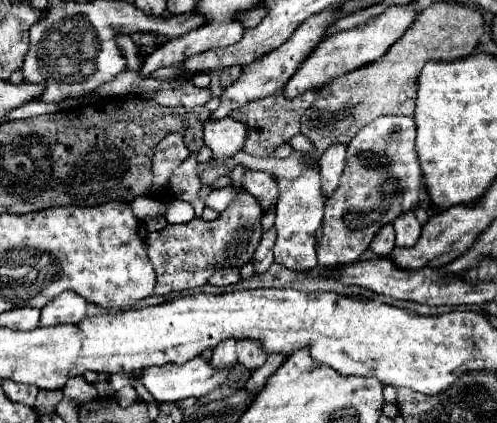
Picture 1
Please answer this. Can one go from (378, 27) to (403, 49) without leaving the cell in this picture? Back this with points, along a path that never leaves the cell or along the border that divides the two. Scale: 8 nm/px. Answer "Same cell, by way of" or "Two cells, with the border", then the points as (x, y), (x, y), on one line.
Two cells, with the border (347, 73), (352, 73), (357, 69), (361, 69), (361, 67), (366, 67), (383, 57), (391, 48), (391, 45), (394, 45), (413, 24), (417, 13)

